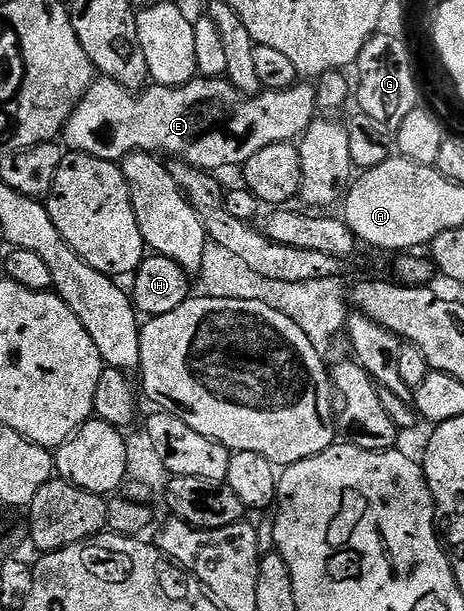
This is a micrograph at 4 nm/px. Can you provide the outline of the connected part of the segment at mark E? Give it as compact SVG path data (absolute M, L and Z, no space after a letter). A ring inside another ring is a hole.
M99 76L90 84L84 99L72 111L64 130L64 145L67 150L75 153L87 153L96 159L121 162L123 156L135 151L140 153L161 154L161 149L173 155L179 161L186 161L192 167L203 171L218 171L229 165L245 166L256 151L264 147L272 147L272 143L293 142L316 119L316 102L314 99L315 86L310 83L295 83L289 89L272 89L263 91L255 97L244 97L230 86L225 79L195 79L177 89L167 85L151 84L141 90L133 101L131 94L119 92L118 105L122 114L114 125L114 93L116 86L108 78Z

